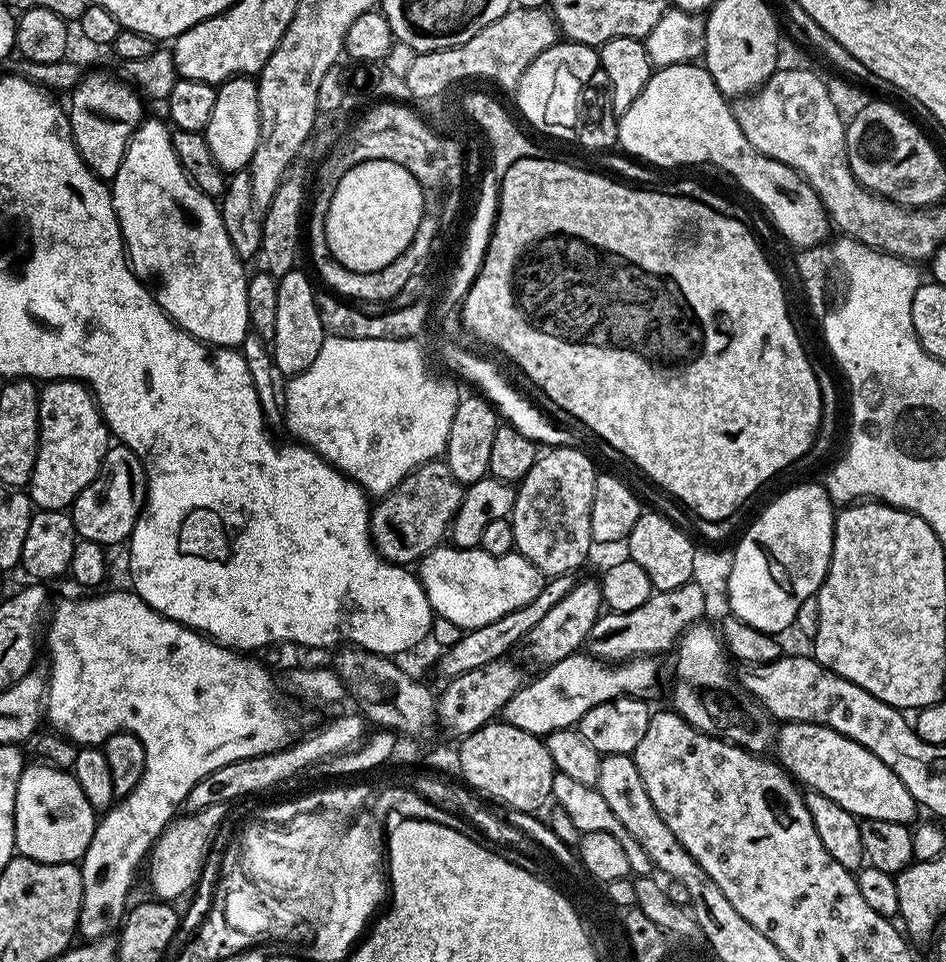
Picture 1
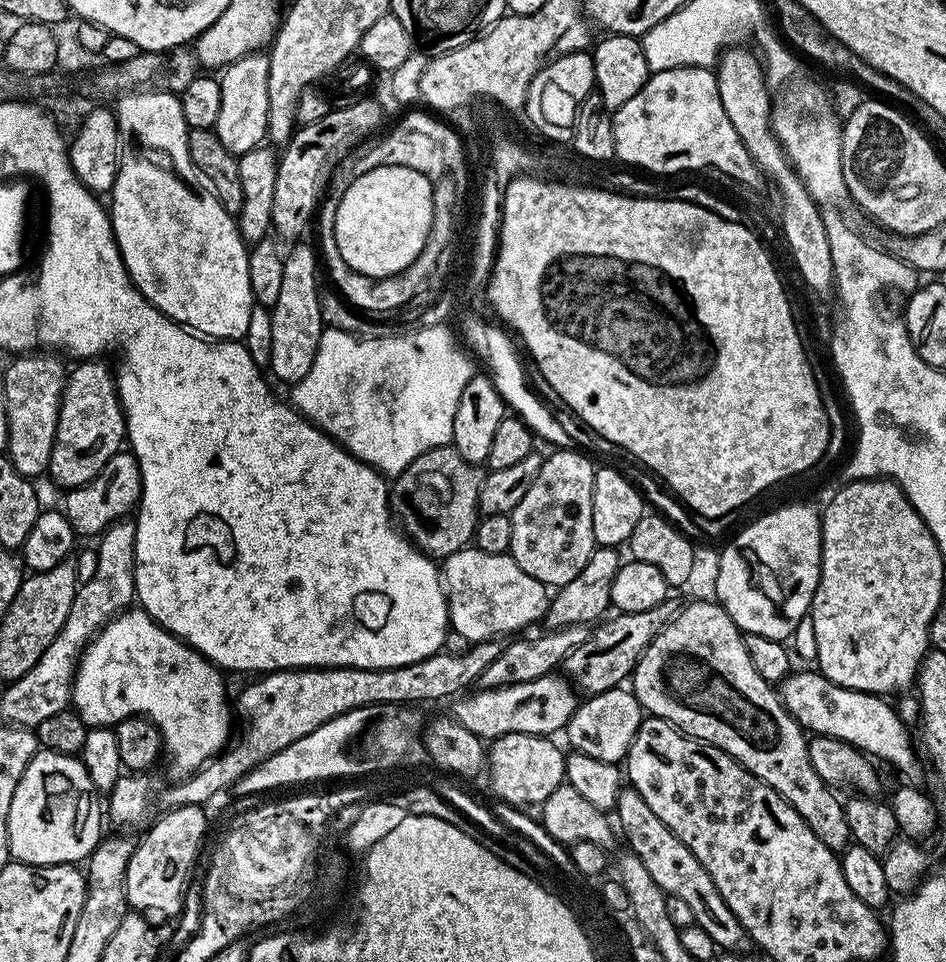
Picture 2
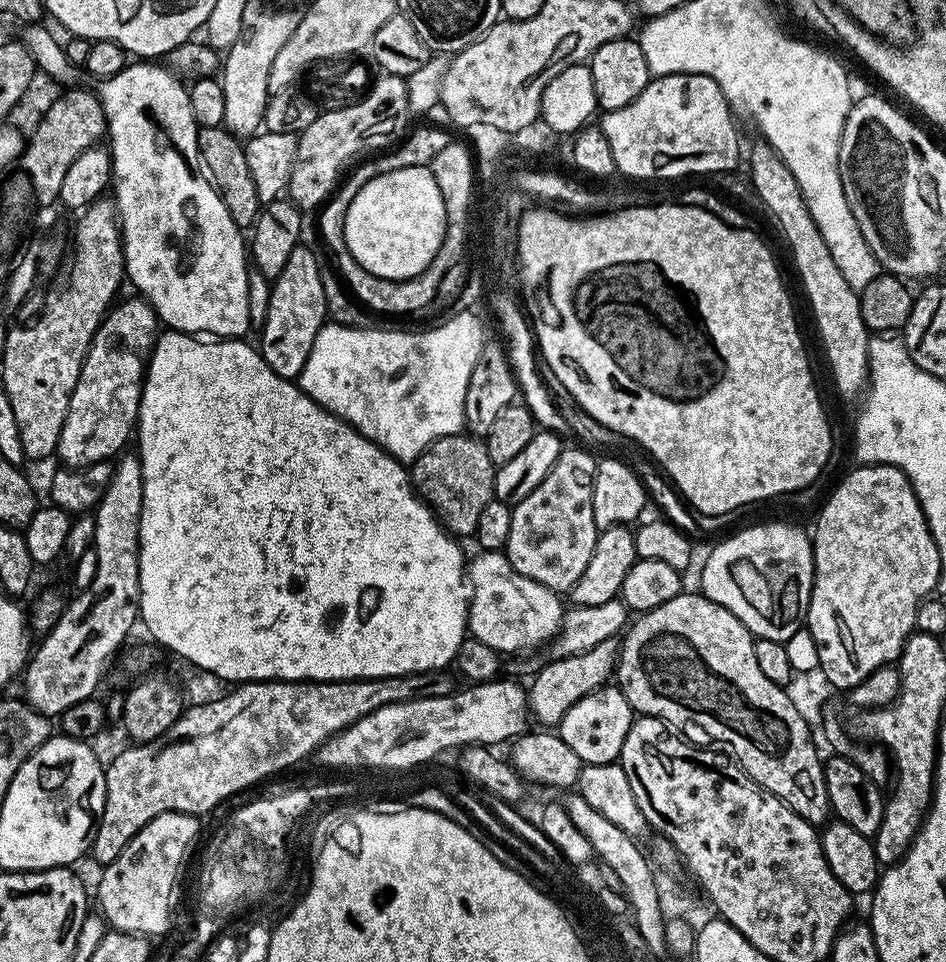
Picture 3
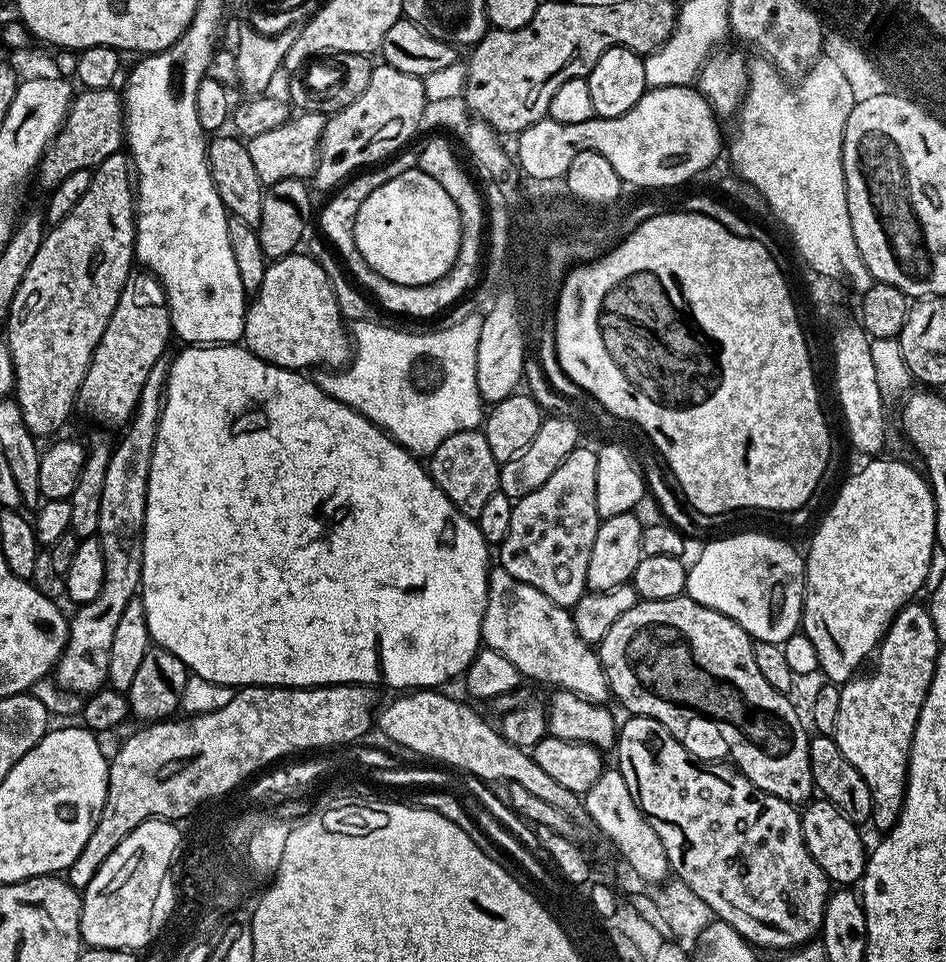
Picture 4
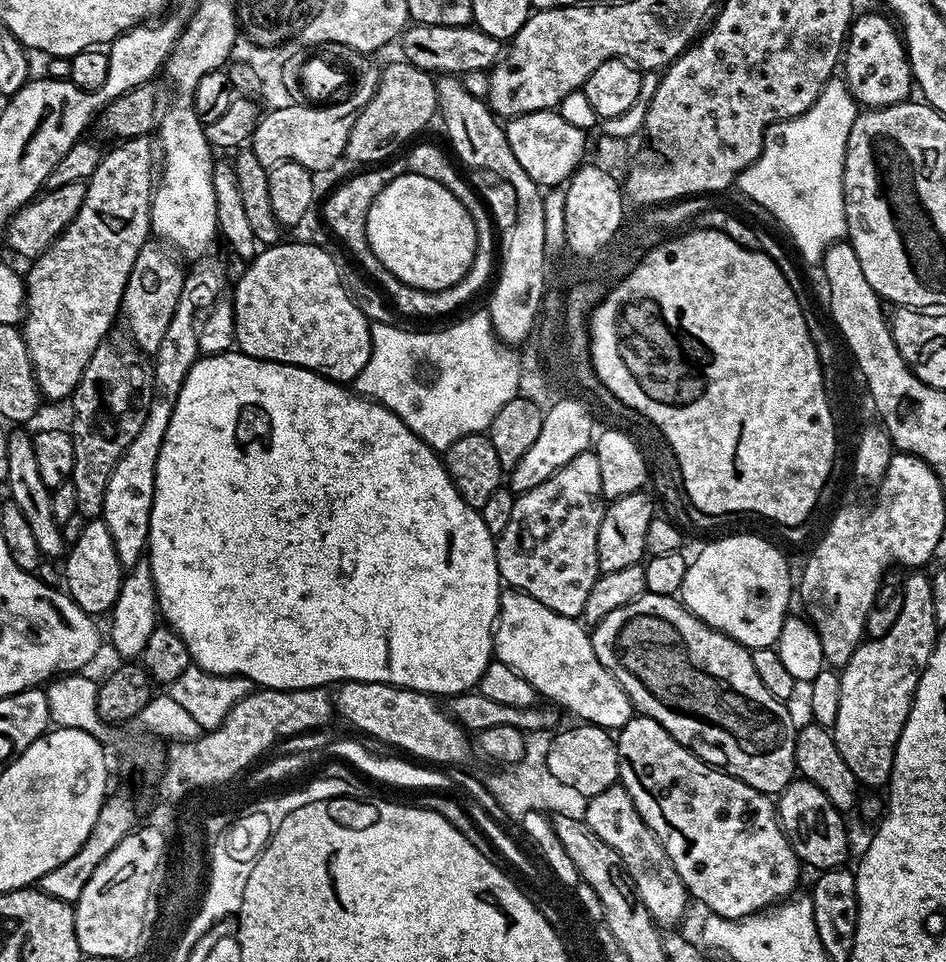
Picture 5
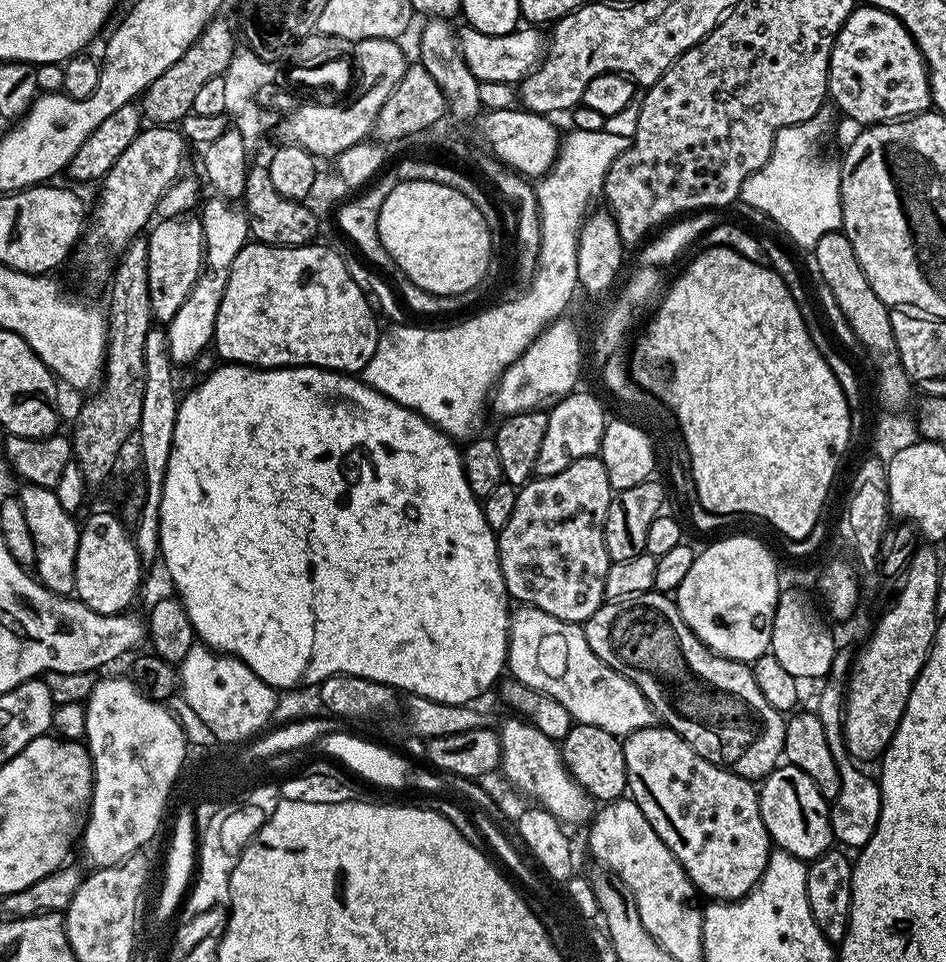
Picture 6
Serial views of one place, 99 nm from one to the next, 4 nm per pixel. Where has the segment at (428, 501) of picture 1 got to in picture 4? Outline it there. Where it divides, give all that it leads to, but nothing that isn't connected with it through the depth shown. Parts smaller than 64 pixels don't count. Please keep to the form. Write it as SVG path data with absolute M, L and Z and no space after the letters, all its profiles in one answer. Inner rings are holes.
M480 430L450 434L450 438L446 438L446 442L442 442L442 446L438 446L438 450L434 450L426 460L428 474L442 490L442 494L454 502L462 515L473 518L482 511L490 494L499 489L500 466Z

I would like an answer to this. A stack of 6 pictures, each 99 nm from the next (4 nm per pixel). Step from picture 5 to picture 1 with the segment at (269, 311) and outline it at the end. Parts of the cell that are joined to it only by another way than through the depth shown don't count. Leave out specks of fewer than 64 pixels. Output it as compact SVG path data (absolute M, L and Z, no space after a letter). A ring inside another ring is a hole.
M294 270L290 274L279 277L278 290L278 326L274 338L270 341L272 361L275 371L284 378L291 378L302 374L318 358L322 350L322 342L326 333L322 326L322 318L318 318L316 292L308 281L308 276L301 270Z

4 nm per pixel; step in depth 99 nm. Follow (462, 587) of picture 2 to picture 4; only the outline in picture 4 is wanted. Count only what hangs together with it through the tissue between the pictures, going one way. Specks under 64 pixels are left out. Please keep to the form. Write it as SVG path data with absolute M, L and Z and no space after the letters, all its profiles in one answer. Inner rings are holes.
M499 566L493 567L488 574L488 597L480 634L487 647L498 650L502 658L514 662L521 677L556 684L552 686L576 692L588 700L604 702L609 699L608 679L597 649L576 633L571 611L550 602L542 590L518 582Z

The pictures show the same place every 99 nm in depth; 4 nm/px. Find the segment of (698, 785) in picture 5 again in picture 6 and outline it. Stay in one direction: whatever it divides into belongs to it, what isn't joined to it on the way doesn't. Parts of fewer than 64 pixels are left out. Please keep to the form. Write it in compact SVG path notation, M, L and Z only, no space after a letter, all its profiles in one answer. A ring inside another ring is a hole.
M667 726L631 732L622 743L630 799L658 830L658 838L670 846L697 893L712 902L746 896L760 881L774 851L766 822L762 822L757 785L711 764Z

